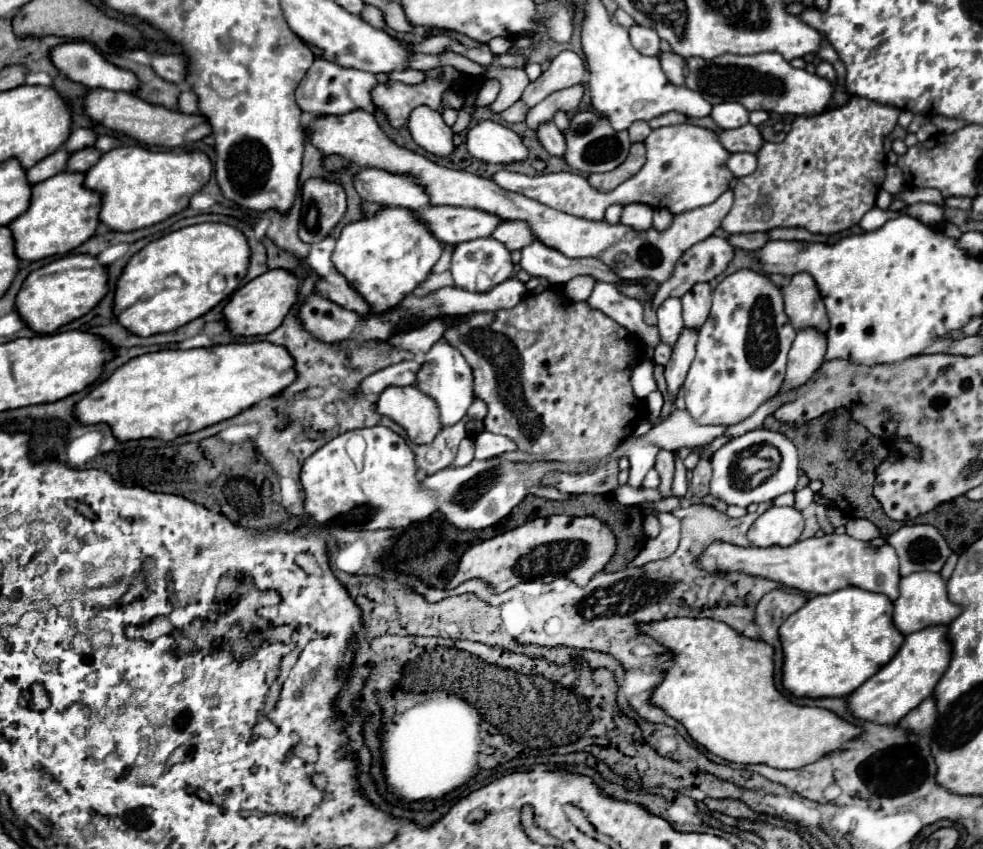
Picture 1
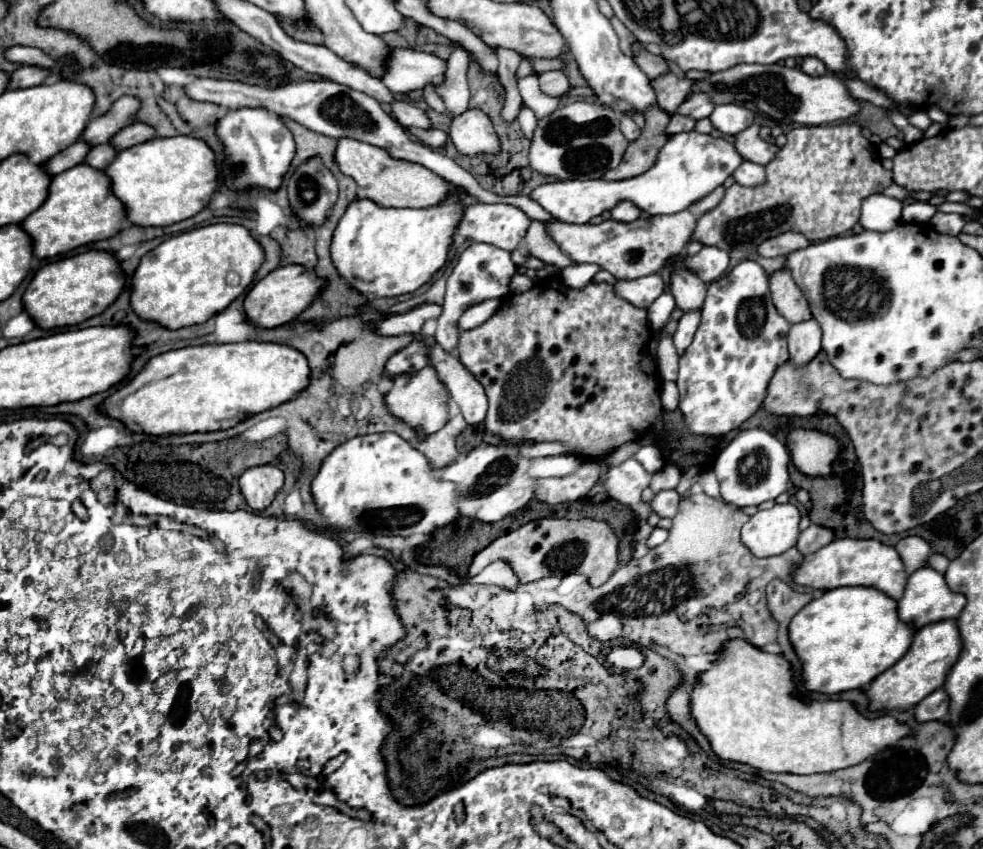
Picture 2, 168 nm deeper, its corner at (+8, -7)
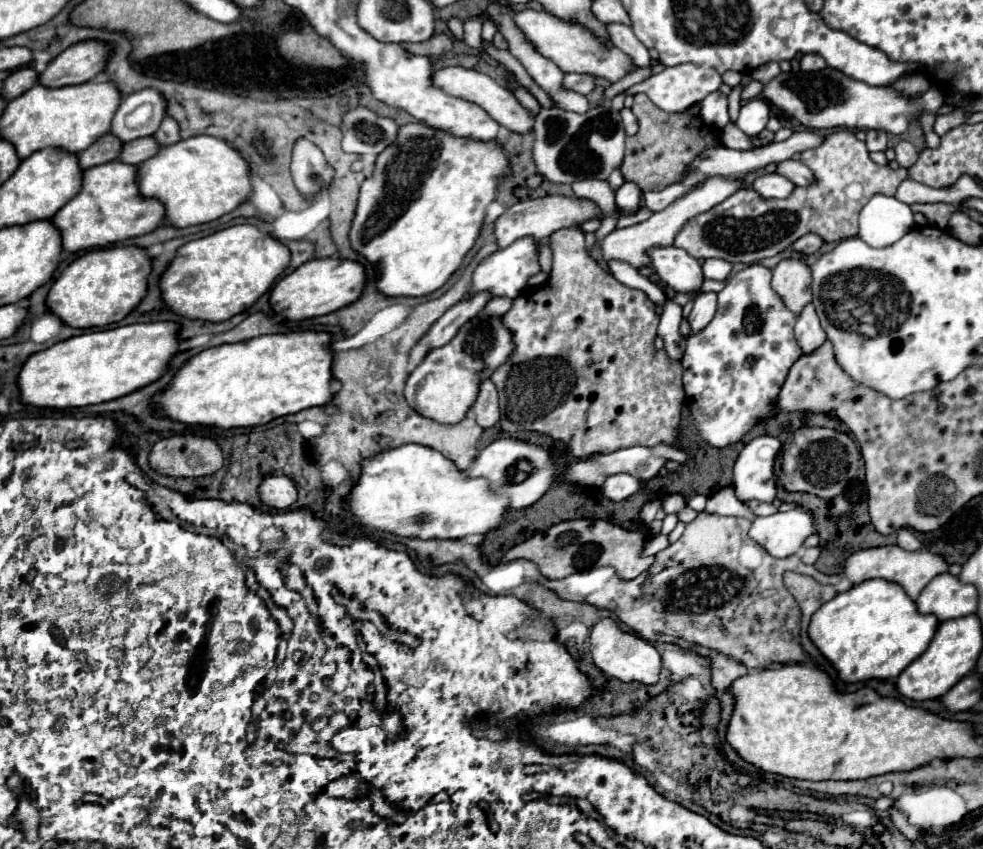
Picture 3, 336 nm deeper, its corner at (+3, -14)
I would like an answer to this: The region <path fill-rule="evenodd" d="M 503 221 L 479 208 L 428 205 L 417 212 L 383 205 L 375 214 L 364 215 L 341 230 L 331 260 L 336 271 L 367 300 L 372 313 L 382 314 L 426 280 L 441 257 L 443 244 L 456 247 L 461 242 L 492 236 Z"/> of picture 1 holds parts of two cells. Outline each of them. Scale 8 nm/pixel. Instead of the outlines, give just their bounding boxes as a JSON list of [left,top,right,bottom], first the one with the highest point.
[[331,206,443,314],[417,206,504,247]]

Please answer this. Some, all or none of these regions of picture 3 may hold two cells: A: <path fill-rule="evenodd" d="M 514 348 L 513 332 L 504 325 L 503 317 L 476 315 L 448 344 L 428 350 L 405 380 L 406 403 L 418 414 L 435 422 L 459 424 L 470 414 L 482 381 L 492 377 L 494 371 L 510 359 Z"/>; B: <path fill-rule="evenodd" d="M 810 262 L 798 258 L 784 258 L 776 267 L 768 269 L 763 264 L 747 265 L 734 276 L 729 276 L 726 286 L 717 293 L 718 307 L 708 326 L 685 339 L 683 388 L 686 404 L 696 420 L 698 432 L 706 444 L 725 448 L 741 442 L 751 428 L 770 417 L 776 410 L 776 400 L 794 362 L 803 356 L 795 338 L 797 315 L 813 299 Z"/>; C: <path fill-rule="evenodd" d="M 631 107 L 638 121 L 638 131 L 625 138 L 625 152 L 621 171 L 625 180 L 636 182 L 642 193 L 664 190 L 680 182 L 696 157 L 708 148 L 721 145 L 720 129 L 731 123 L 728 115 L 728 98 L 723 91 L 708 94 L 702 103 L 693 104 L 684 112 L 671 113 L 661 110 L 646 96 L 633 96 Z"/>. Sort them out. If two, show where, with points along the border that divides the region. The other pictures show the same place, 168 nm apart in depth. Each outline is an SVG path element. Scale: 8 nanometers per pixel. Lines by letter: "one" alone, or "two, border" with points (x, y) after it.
A: one
B: two, border (771, 269), (771, 287), (796, 315)
C: two, border (701, 103), (699, 112), (701, 118), (719, 130)

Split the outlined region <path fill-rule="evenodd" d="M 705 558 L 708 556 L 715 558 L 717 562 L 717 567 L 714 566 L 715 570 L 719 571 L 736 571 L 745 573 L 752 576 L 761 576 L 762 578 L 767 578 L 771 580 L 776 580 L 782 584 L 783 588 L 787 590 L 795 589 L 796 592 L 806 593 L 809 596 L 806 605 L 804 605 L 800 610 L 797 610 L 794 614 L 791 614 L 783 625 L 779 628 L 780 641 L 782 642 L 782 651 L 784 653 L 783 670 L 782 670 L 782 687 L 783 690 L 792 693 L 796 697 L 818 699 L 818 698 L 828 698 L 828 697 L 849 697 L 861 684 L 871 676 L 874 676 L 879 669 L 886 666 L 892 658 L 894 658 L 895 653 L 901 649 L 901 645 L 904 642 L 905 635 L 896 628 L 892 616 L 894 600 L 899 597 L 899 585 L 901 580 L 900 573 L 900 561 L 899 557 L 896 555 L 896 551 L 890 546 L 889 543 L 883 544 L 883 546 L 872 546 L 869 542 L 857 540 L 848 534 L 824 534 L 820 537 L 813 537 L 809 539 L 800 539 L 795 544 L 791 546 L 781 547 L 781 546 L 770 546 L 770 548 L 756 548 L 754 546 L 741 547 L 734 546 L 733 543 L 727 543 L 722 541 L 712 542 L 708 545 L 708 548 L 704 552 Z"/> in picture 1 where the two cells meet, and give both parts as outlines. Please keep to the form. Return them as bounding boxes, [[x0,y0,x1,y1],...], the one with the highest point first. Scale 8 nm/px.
[[704,534,901,601],[779,587,905,699]]

